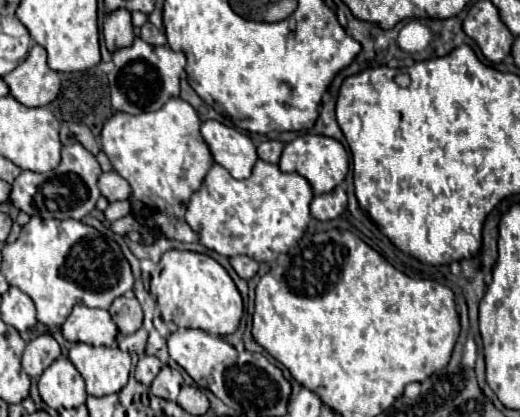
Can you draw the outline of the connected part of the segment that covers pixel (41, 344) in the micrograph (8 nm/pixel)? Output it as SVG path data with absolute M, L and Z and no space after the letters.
M38 336L32 342L28 342L24 356L22 356L22 370L30 378L38 378L56 358L60 358L60 346L58 342L50 336Z

